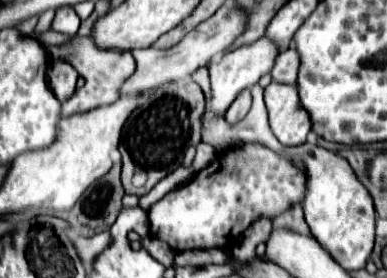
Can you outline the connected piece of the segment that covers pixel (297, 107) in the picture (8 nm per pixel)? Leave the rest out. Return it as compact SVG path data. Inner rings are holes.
M271 81L265 89L265 103L273 133L283 145L301 145L311 131L311 117L299 101L297 85Z

